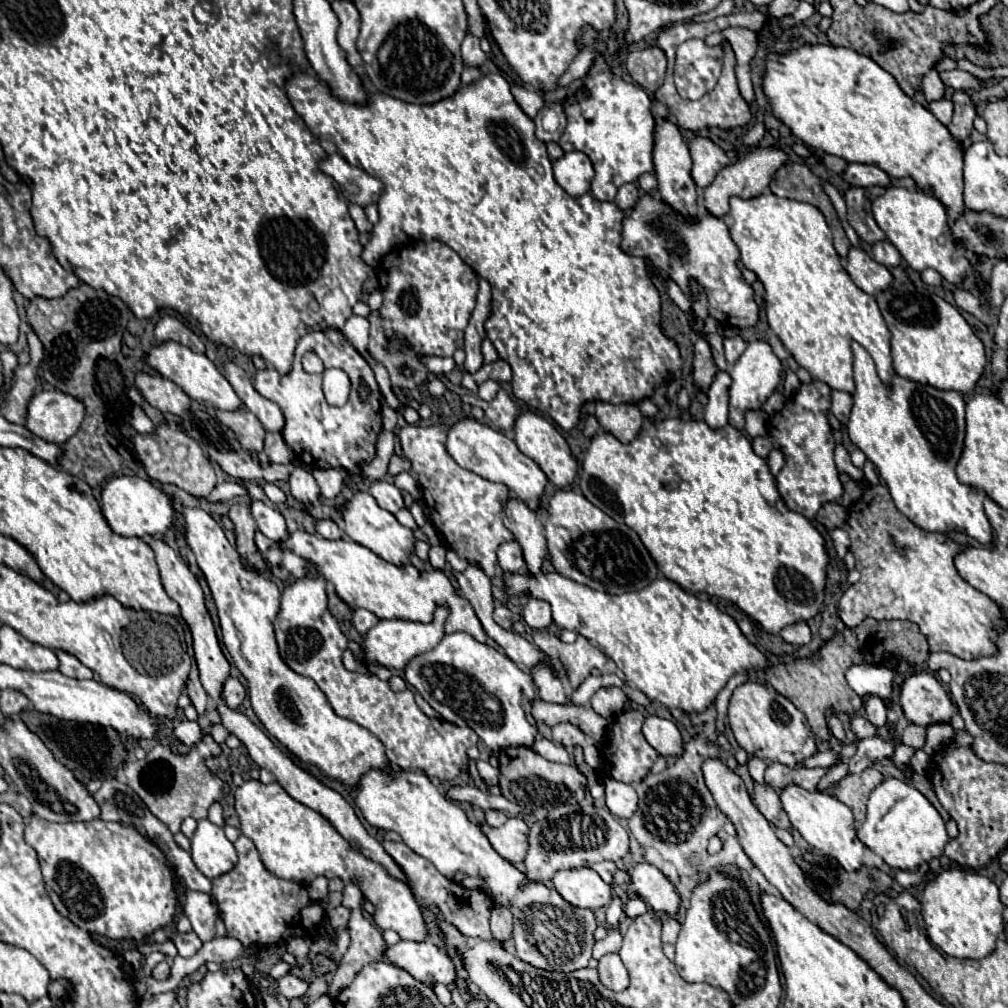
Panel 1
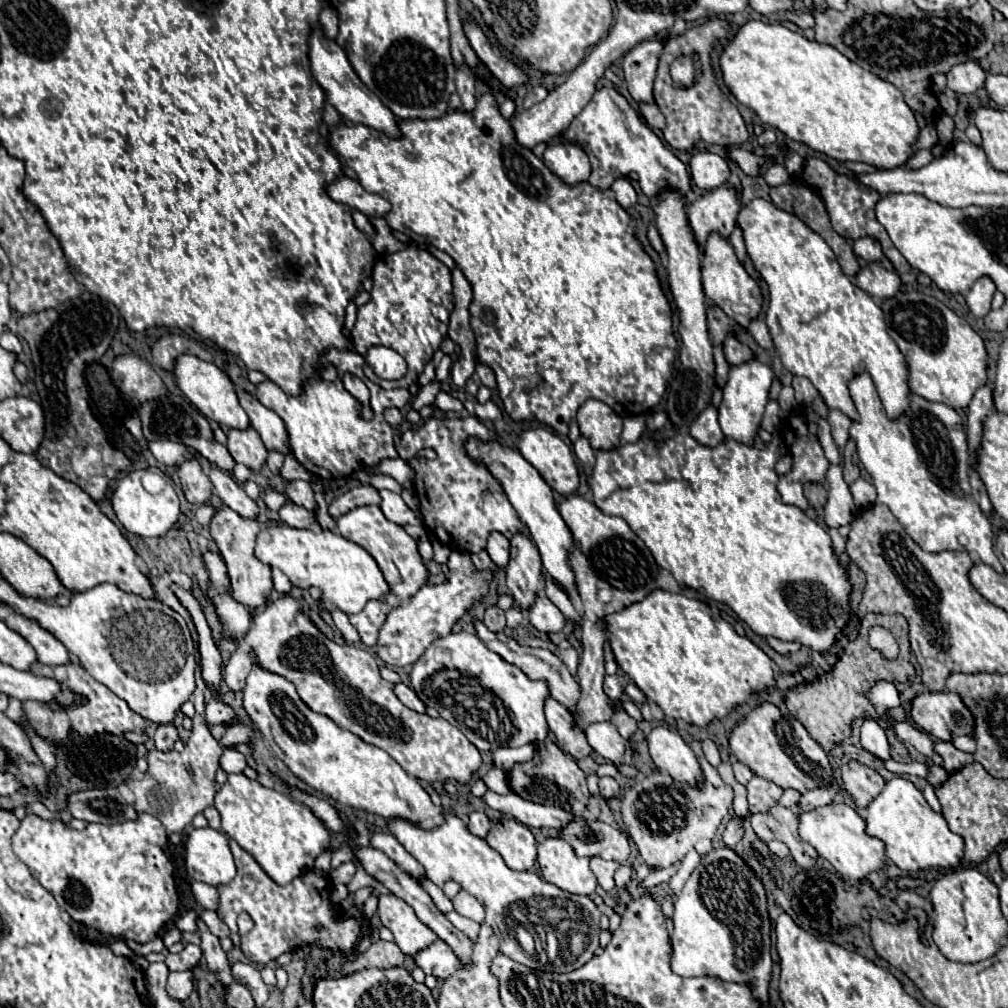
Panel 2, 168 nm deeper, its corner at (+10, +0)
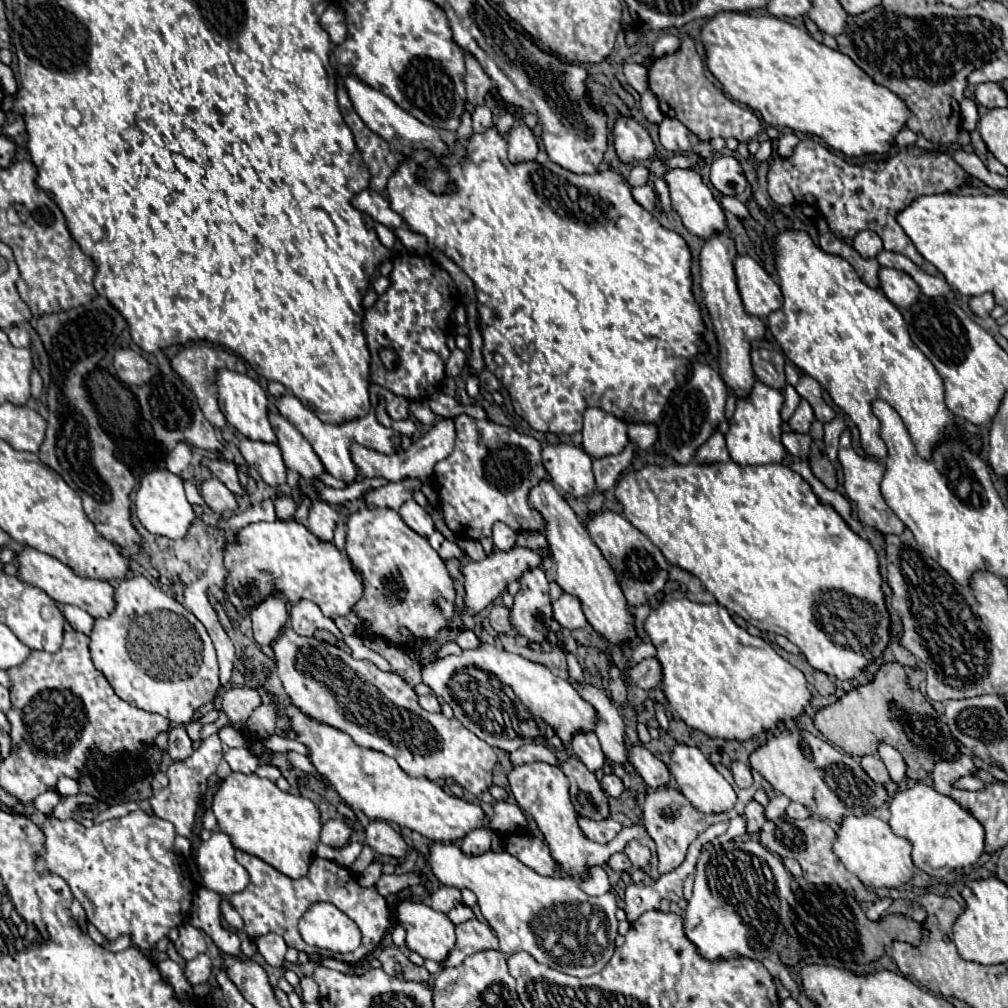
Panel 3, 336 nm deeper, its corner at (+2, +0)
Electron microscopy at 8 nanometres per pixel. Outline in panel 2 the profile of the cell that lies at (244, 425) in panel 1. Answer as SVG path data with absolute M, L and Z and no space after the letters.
M253 427L245 431L231 429L227 435L227 449L237 463L247 465L251 471L261 471L267 461L267 449Z

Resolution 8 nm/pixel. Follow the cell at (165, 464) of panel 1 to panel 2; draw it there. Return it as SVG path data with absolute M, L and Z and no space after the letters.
M185 461L179 467L179 479L181 479L181 487L183 487L183 493L185 493L189 503L203 505L211 499L213 483L201 471L199 461Z

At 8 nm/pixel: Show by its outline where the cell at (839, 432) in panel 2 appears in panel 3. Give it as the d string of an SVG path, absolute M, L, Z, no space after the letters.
M845 427L843 433L841 433L839 461L841 461L843 473L845 473L845 491L847 491L847 497L857 503L857 507L859 507L859 519L863 523L867 523L869 527L877 529L879 533L901 533L903 527L905 527L903 521L889 509L889 505L885 503L885 499L883 499L883 495L879 491L879 485L881 485L885 467L879 465L879 463L875 463L875 461L869 461L869 459L859 457L851 449L851 431L849 431L849 427Z

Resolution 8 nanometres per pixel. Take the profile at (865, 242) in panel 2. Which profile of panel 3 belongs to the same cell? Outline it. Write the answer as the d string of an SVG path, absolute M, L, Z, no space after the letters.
M861 231L861 233L857 233L855 235L855 239L853 239L853 247L855 247L855 251L861 255L861 257L865 257L865 259L873 259L873 257L877 257L877 253L883 249L883 241L881 241L881 237L877 235L877 233L873 233L873 231Z

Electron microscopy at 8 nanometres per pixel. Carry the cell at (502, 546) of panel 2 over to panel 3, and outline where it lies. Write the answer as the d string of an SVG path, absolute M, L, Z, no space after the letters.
M495 523L493 525L493 543L495 543L495 549L499 551L509 551L515 547L515 541L517 541L517 533L507 527L505 523Z

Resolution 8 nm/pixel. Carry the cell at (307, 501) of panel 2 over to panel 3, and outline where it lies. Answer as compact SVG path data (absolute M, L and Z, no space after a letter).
M315 499L309 507L309 529L323 541L333 539L333 529L339 513L325 501Z

